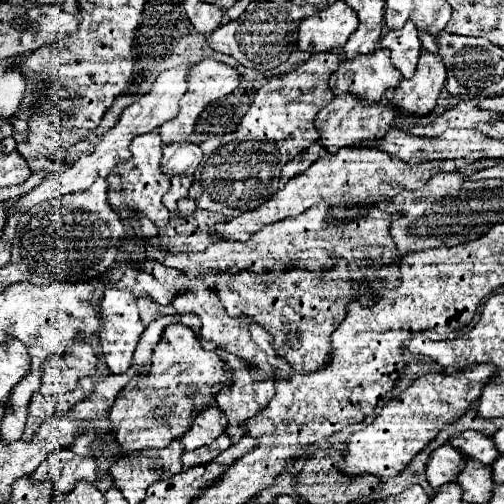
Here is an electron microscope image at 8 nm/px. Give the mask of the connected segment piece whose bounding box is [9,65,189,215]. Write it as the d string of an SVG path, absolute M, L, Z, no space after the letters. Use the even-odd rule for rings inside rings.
M185 65L161 73L157 77L155 85L151 87L151 91L123 111L121 121L103 137L103 141L95 147L95 151L91 155L83 154L81 157L75 159L72 163L68 164L68 169L63 174L48 174L35 189L26 194L25 197L21 197L9 211L23 215L31 207L43 201L59 198L68 193L85 191L95 182L95 179L99 179L99 177L105 179L113 171L115 165L129 161L131 159L129 145L131 145L131 141L137 135L151 133L151 131L159 129L165 121L169 121L169 119L173 119L177 115L177 111L179 111L179 99L183 97L185 89L187 89L187 73L189 73L189 69Z

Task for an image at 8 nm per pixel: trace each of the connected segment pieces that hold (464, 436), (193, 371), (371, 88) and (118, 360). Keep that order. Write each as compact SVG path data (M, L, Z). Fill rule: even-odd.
M465 431L461 433L459 437L451 439L449 441L459 453L463 453L465 457L471 457L471 459L477 459L485 465L491 465L495 459L499 459L499 451L495 449L495 443L493 439L485 437L483 433L477 433L477 431Z
M181 323L167 325L161 341L153 349L149 367L143 367L140 374L146 374L143 383L133 379L119 393L111 407L111 423L115 425L115 439L125 453L141 451L149 447L167 447L173 439L179 439L189 427L191 417L215 403L215 395L221 387L231 381L231 367L215 353L205 351L197 333Z
M377 49L367 57L343 61L339 71L331 75L329 87L333 95L353 95L371 103L379 103L389 87L397 87L401 73L389 61L387 49Z
M107 289L103 293L101 305L103 305L103 325L101 325L101 331L99 331L99 339L101 339L105 363L111 369L111 373L125 373L133 363L135 345L139 343L139 337L145 329L143 323L139 321L137 301L125 289Z

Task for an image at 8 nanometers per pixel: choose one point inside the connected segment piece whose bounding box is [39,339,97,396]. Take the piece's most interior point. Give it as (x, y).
(60, 375)

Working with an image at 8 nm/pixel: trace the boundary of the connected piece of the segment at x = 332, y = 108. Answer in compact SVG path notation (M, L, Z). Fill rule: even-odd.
M335 97L327 107L319 111L315 119L315 129L319 131L321 147L325 147L329 153L337 153L343 147L353 147L365 141L381 139L393 125L393 121L395 111L385 101L381 101L379 105L363 105L363 101L355 101L351 97Z

